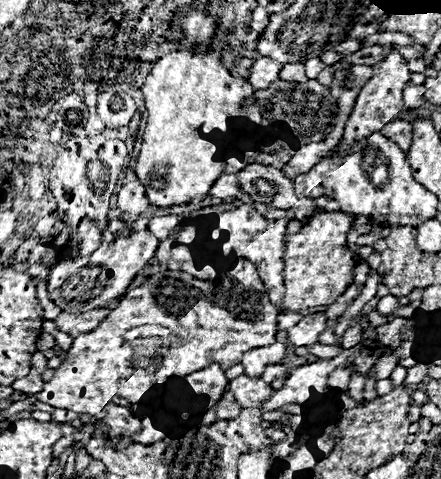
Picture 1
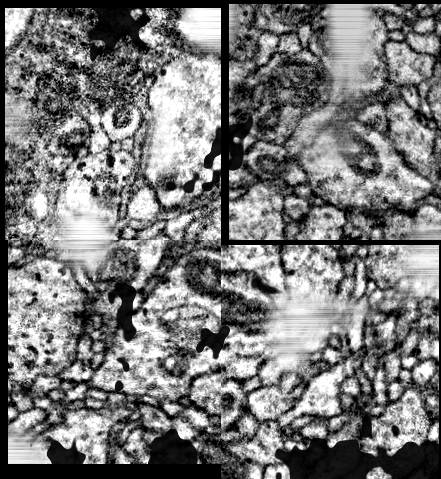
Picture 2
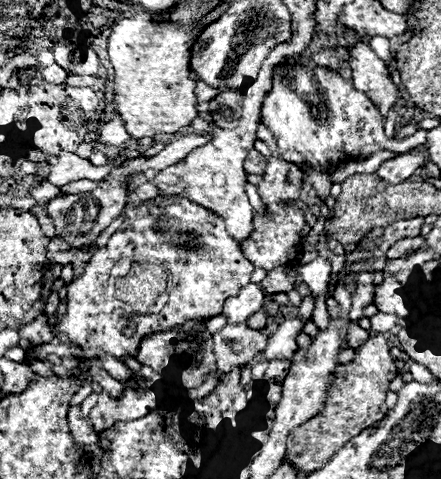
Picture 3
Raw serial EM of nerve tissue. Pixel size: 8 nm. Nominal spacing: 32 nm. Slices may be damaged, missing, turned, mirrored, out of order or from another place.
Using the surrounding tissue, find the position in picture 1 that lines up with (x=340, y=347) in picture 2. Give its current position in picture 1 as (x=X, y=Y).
(x=333, y=343)

